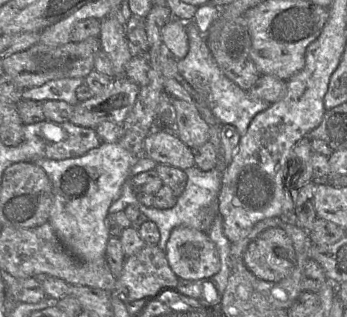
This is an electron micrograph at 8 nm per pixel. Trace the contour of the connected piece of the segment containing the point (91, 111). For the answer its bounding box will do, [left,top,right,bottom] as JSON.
[70,75,140,129]

